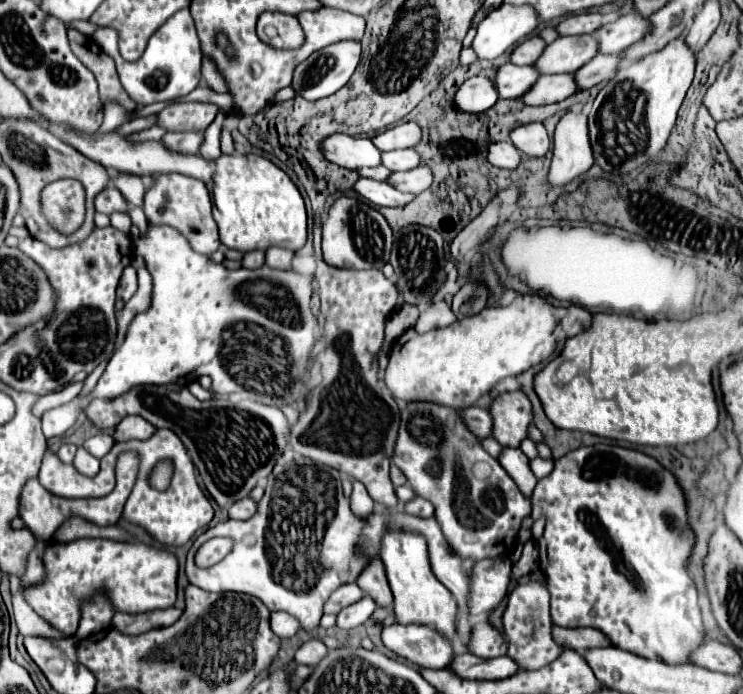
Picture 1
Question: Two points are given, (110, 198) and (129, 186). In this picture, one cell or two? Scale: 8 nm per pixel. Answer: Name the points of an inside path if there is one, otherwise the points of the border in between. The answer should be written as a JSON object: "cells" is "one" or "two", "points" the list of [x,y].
{"cells":"two","points":[[110,184],[115,185],[115,187],[119,189],[121,195],[123,195],[129,207]]}

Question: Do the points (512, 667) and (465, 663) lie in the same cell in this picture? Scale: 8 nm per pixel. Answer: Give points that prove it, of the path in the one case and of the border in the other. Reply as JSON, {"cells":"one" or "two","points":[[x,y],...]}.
{"cells":"one","points":[[467,673]]}

